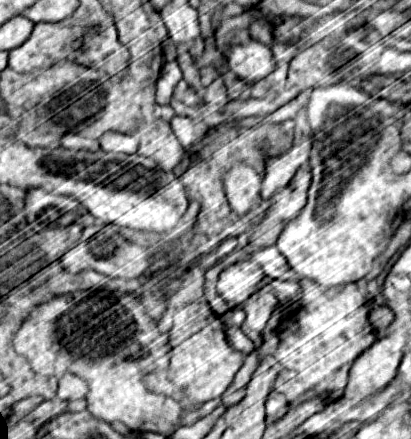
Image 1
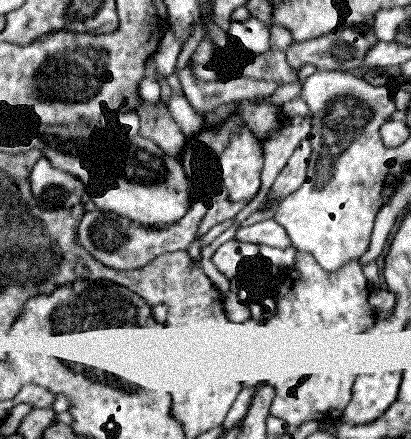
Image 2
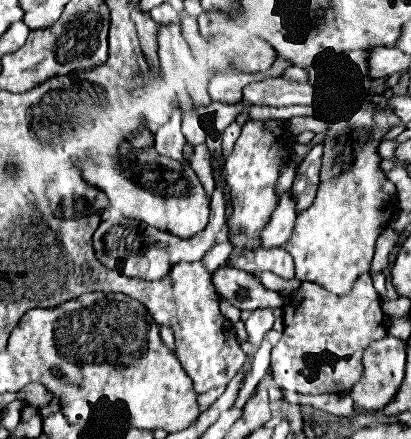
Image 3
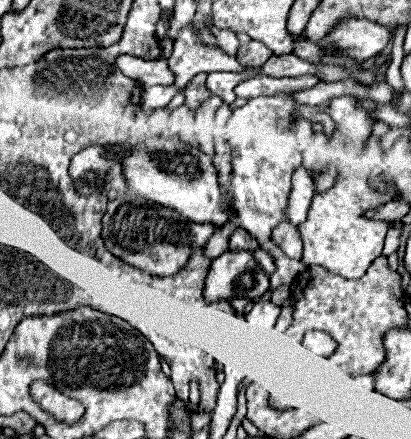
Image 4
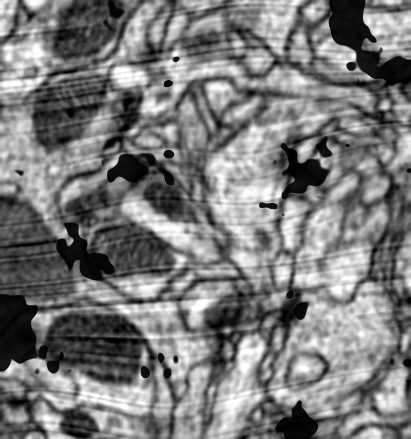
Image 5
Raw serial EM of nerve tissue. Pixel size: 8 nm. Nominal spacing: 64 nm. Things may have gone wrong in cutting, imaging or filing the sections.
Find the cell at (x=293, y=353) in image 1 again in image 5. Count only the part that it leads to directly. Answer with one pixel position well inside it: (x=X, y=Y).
(x=352, y=335)

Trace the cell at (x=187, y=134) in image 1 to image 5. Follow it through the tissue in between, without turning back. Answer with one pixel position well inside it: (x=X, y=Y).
(x=169, y=133)

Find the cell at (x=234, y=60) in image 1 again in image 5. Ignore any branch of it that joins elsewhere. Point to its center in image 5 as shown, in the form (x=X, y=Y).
(x=259, y=61)

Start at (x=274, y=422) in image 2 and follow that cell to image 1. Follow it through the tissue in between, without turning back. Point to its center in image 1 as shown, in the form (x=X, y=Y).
(x=277, y=407)

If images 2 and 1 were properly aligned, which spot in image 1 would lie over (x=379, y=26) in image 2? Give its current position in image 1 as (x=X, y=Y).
(x=379, y=30)

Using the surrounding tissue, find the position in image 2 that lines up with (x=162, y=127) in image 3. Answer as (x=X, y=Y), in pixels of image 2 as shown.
(x=148, y=110)

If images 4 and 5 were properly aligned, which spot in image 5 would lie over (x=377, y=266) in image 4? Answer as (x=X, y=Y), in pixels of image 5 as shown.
(x=364, y=291)

